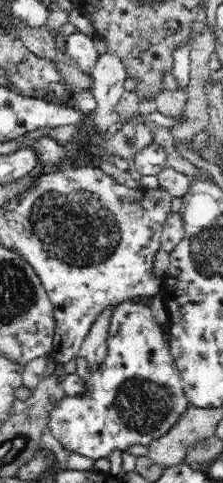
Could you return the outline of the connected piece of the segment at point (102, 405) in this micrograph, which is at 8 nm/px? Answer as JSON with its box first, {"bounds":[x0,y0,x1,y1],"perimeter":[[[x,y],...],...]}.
{"bounds":[45,301,190,464],"perimeter":[[[133,301],[119,304],[117,307],[112,309],[106,334],[106,347],[108,352],[104,365],[95,375],[90,375],[91,372],[87,369],[87,361],[85,361],[84,357],[77,355],[75,358],[77,366],[75,374],[78,375],[86,384],[86,393],[74,397],[66,395],[62,401],[57,404],[57,407],[55,407],[53,411],[50,411],[45,427],[45,430],[51,431],[51,435],[53,435],[57,441],[61,442],[65,449],[69,449],[73,453],[94,459],[99,464],[104,458],[107,458],[107,455],[112,453],[113,450],[122,450],[125,452],[130,446],[134,446],[136,444],[147,446],[153,439],[162,437],[165,433],[167,433],[167,431],[169,431],[169,429],[171,429],[171,427],[173,427],[173,425],[175,425],[175,421],[179,419],[179,415],[190,406],[189,400],[185,397],[181,377],[179,371],[177,370],[176,364],[174,363],[173,356],[170,354],[170,349],[166,347],[165,341],[162,337],[162,330],[160,329],[160,326],[157,325],[157,322],[154,321],[153,313],[151,312],[150,307],[147,307],[144,304],[135,304]]]}

